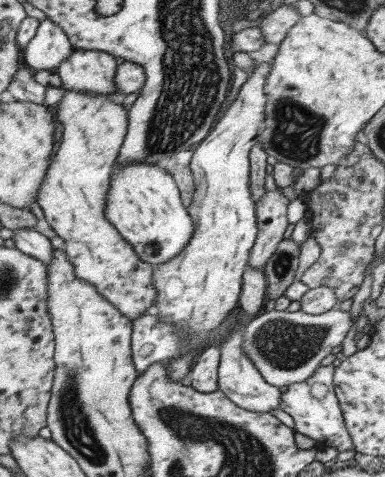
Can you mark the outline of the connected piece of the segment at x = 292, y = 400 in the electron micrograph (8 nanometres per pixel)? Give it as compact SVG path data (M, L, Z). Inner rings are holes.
M333 364L319 366L315 373L305 381L286 386L287 390L282 392L280 408L293 417L293 420L295 420L294 430L297 433L307 435L307 437L316 441L317 450L335 447L337 451L342 452L354 449L354 443L347 427L345 427L343 410L334 390L332 382L334 368Z

